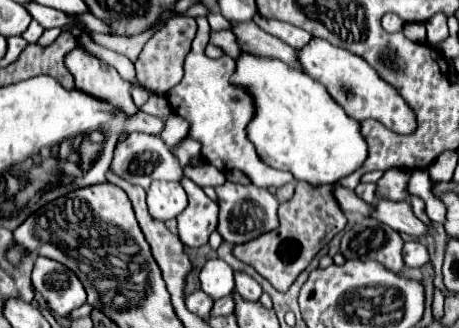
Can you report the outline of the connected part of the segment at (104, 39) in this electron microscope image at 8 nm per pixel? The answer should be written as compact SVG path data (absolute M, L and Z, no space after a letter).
M165 21L159 23L157 27L153 27L153 29L145 31L145 33L141 33L141 35L135 35L133 39L127 39L127 37L111 37L111 35L91 33L91 31L89 31L89 37L91 37L97 45L101 45L101 47L111 47L113 51L117 51L117 53L129 57L129 59L135 63L137 57L139 57L139 53L141 53L141 49L143 49L143 45L145 45L163 25L165 25Z

